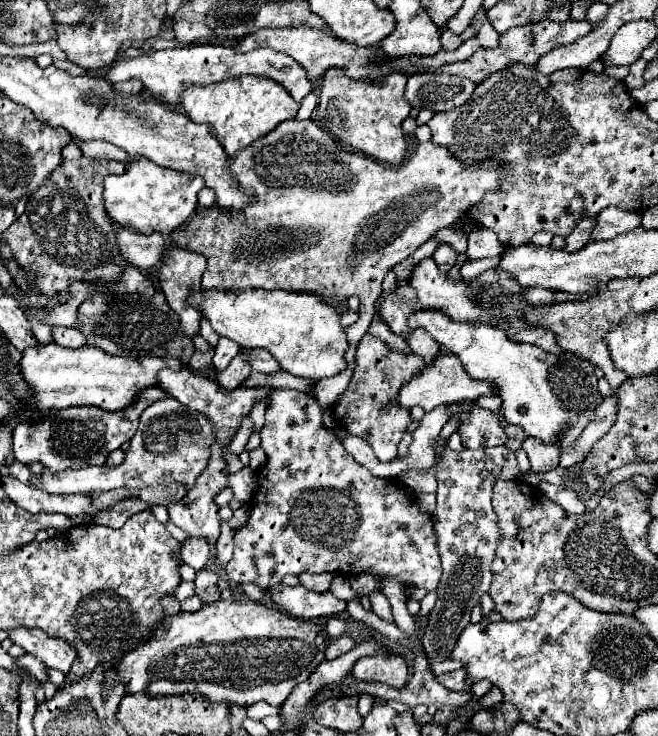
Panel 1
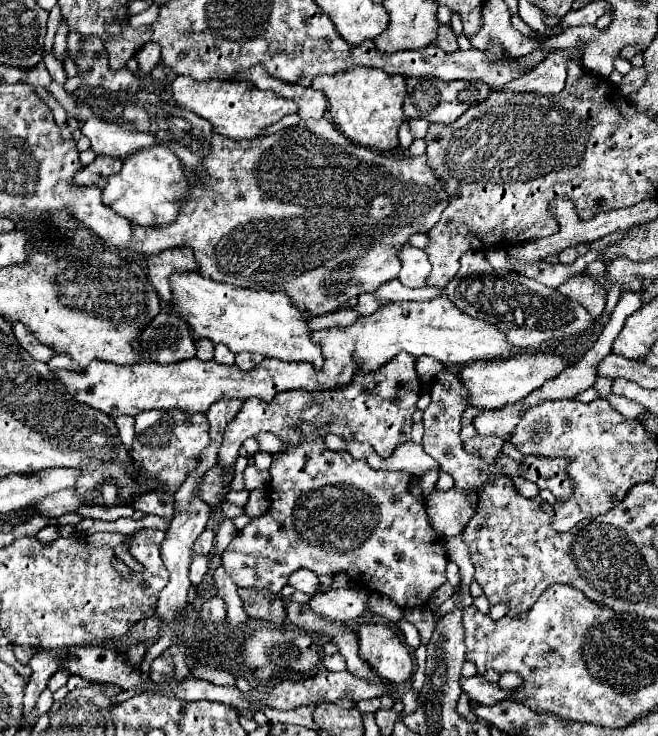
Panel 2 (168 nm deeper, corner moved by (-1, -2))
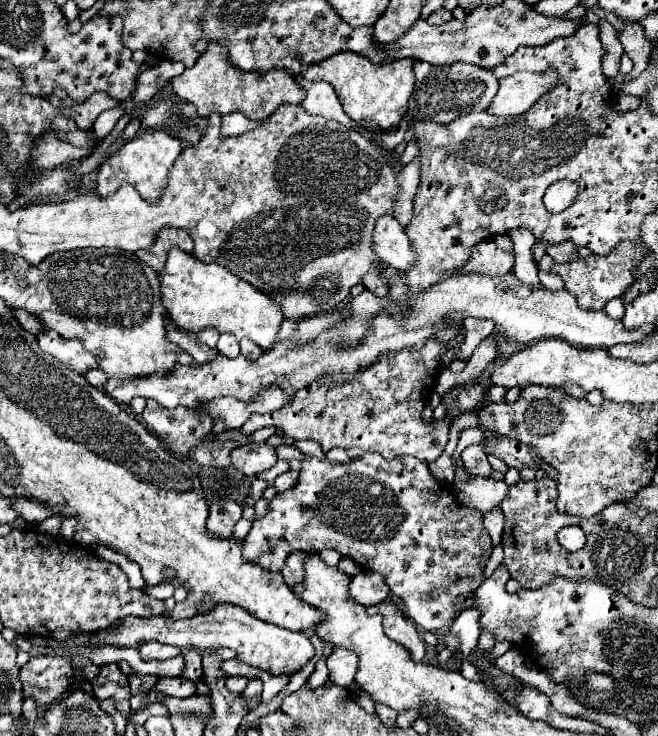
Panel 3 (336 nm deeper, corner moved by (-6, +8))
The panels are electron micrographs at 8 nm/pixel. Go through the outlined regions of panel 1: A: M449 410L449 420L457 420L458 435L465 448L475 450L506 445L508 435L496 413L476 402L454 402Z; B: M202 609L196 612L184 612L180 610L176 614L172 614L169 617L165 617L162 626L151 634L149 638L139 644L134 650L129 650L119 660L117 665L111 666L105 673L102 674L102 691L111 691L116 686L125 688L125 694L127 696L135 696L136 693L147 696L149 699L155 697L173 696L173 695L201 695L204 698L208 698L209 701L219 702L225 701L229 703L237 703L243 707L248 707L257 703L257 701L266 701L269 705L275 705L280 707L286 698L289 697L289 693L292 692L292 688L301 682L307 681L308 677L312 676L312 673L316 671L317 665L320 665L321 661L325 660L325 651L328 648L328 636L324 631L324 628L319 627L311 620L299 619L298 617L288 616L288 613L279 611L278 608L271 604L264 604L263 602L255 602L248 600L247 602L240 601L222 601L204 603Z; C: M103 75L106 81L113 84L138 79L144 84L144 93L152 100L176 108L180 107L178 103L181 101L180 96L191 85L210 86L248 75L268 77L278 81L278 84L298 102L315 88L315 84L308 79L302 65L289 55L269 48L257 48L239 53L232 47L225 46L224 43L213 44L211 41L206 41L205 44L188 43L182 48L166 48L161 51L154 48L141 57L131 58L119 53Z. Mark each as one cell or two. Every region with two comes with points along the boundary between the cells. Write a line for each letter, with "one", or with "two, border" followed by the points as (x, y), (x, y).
A: one
B: one
C: one

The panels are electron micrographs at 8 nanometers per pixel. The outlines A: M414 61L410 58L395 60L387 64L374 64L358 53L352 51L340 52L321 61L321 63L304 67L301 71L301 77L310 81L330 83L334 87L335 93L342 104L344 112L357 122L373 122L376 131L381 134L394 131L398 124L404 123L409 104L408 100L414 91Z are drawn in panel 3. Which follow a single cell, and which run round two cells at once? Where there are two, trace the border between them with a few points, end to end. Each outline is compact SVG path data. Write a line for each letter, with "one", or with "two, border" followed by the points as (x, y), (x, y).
A: one

